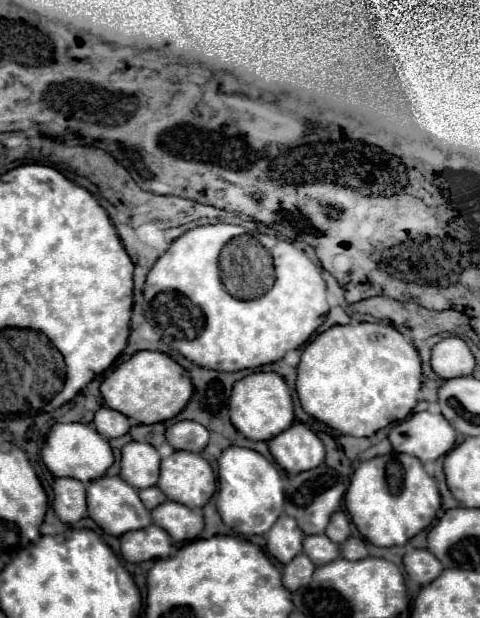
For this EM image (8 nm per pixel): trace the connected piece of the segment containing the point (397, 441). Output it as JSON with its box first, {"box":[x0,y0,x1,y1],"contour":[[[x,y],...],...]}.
{"box":[388,412,456,462],"contour":[[[418,412],[396,424],[388,434],[394,452],[404,452],[422,462],[448,454],[456,442],[456,430],[438,412]]]}

